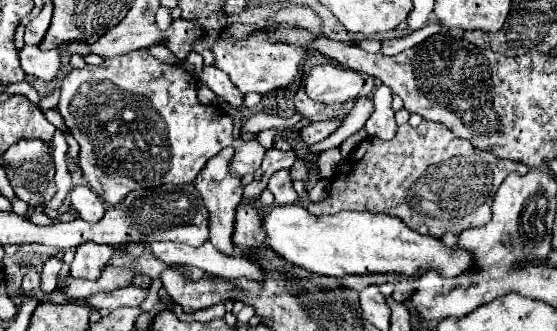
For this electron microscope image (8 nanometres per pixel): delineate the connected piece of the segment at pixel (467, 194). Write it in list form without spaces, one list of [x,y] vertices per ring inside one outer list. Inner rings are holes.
[[[422,120],[416,128],[410,124],[402,124],[398,134],[390,142],[382,142],[378,138],[366,138],[344,162],[338,166],[330,192],[322,202],[310,202],[308,210],[312,214],[336,214],[340,210],[370,210],[384,212],[402,218],[406,224],[412,224],[412,230],[430,236],[442,236],[446,232],[460,234],[468,228],[478,228],[490,222],[490,208],[494,194],[502,180],[510,172],[528,172],[526,166],[512,160],[502,160],[492,152],[476,150],[468,140],[456,138],[444,124]]]

